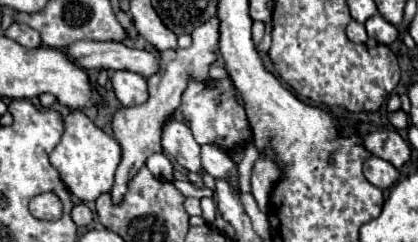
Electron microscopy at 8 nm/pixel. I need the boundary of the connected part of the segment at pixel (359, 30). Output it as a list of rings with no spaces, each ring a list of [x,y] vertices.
[[[351,20],[351,22],[347,24],[347,28],[345,28],[345,34],[347,34],[347,38],[349,38],[351,42],[357,42],[357,44],[367,40],[365,26],[363,26],[363,24],[359,24],[359,22],[355,22],[355,20]]]

